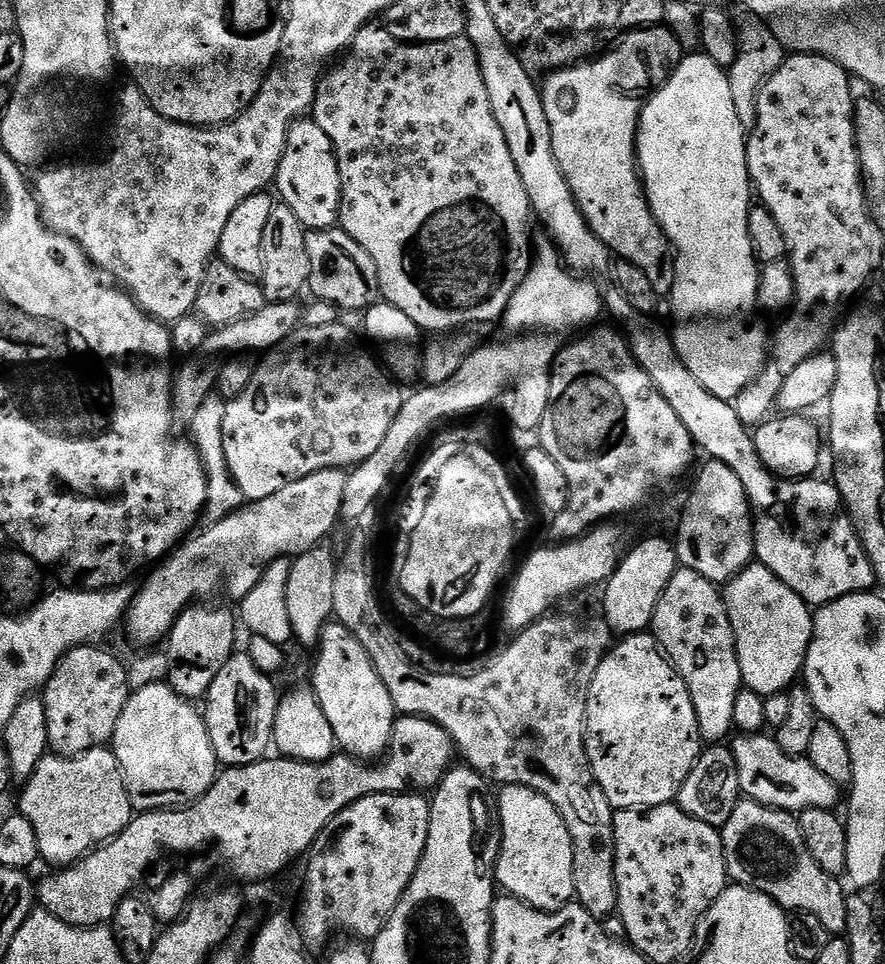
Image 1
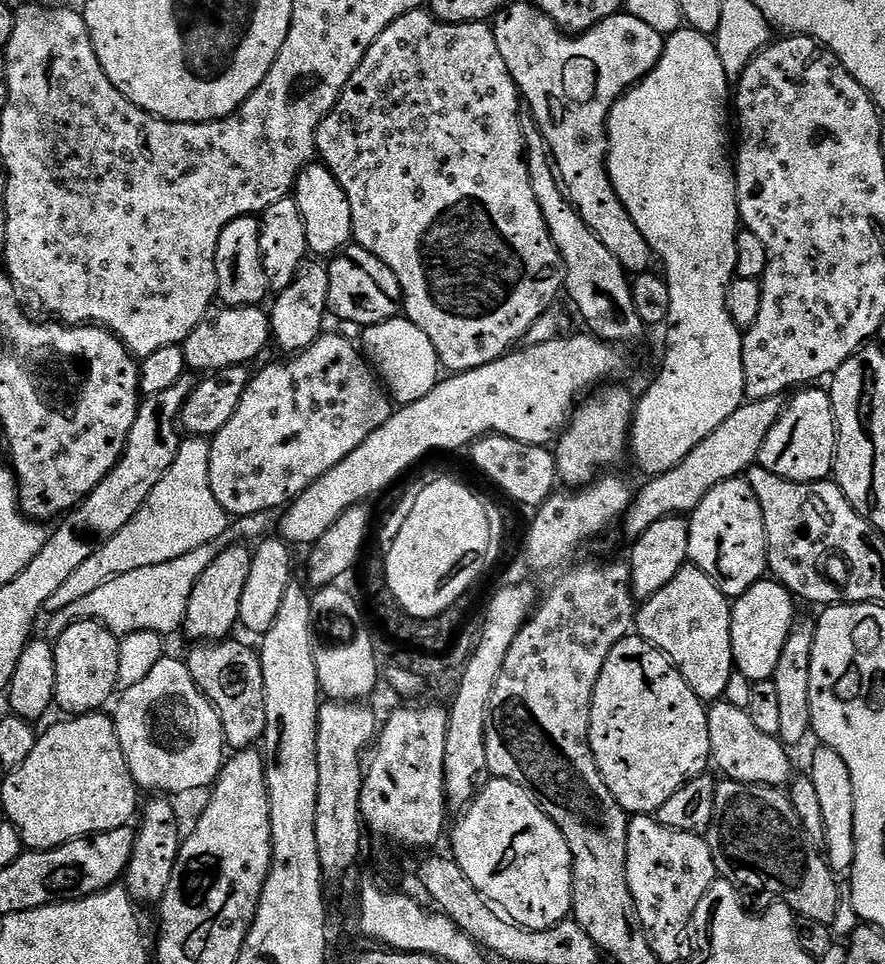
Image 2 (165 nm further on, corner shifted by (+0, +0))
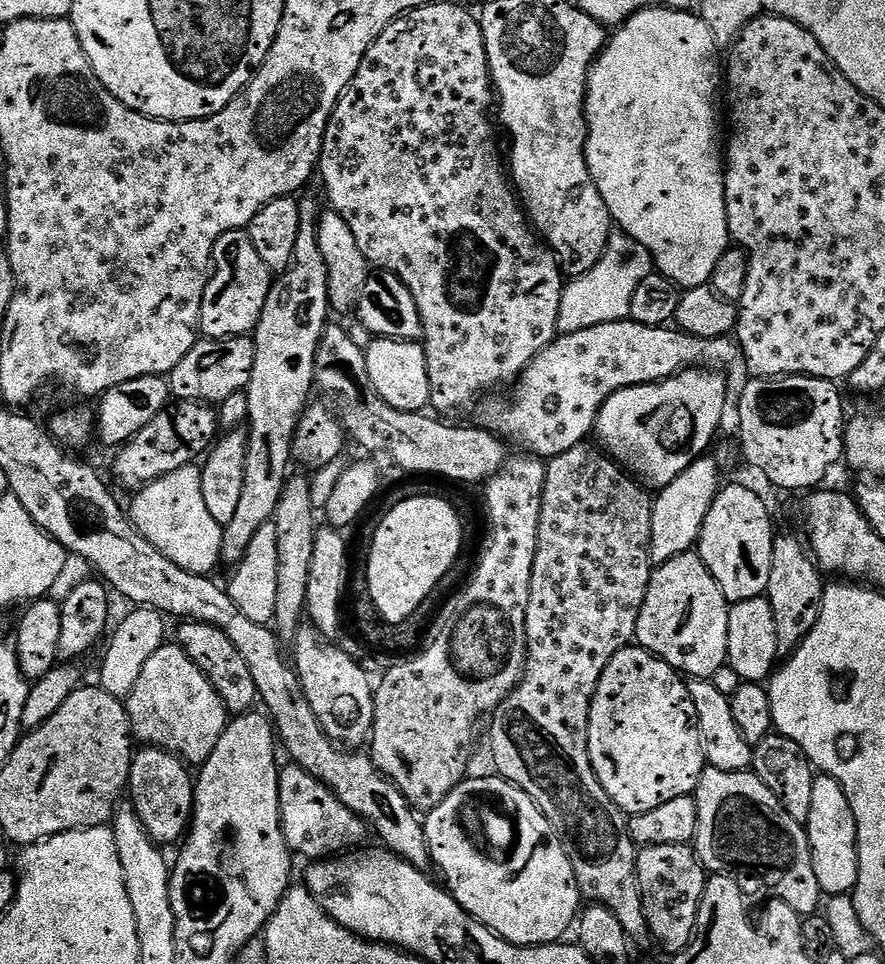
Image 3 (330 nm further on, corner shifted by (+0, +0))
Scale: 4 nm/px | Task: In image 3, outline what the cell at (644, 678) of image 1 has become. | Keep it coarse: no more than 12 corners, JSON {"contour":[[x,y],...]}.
{"contour":[[614,654],[588,753],[629,817],[693,795],[706,761],[685,677]]}

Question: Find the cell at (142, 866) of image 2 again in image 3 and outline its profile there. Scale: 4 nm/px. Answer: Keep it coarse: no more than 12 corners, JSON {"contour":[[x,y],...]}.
{"contour":[[164,748],[133,755],[127,795],[146,834],[185,839],[189,765]]}

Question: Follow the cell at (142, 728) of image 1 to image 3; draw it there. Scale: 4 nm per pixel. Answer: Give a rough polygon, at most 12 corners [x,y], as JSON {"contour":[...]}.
{"contour":[[175,642],[127,698],[132,735],[192,766],[230,719]]}

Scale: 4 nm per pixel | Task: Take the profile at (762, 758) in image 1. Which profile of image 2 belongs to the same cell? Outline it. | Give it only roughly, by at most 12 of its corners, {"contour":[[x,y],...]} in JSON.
{"contour":[[708,708],[711,763],[727,779],[780,788],[792,760],[745,709]]}

